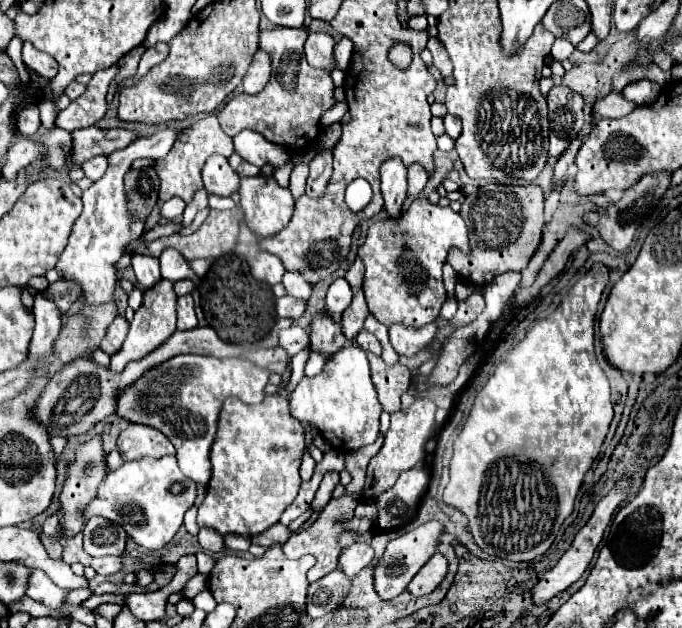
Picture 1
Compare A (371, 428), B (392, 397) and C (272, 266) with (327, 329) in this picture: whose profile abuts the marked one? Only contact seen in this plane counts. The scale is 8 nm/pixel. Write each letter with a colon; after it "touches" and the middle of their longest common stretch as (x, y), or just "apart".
A: touches (338, 350)
B: apart
C: apart

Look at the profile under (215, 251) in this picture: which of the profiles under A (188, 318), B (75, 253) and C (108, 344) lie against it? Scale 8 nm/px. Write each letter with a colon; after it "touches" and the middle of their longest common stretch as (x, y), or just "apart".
A: apart
B: touches (130, 242)
C: apart

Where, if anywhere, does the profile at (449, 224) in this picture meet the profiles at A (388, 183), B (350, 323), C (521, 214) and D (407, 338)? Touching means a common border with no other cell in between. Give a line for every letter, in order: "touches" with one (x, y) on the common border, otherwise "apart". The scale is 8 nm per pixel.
A: touches (395, 218)
B: touches (365, 300)
C: touches (465, 224)
D: touches (410, 324)

